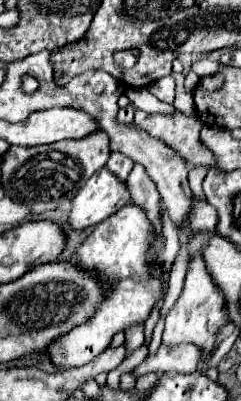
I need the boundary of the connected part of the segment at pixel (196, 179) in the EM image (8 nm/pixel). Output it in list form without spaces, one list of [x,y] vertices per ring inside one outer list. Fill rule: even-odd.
[[[198,165],[198,167],[192,167],[190,177],[188,177],[188,179],[190,179],[190,189],[192,189],[193,195],[201,200],[206,200],[202,190],[202,179],[204,179],[204,175],[206,175],[206,167]]]

